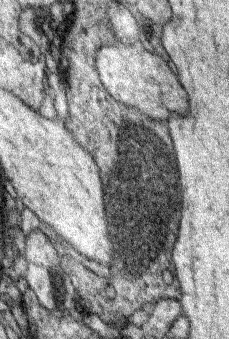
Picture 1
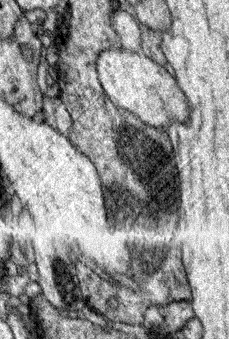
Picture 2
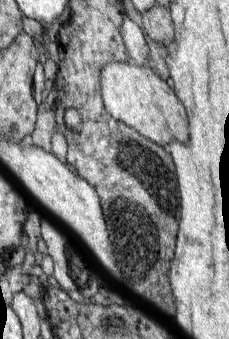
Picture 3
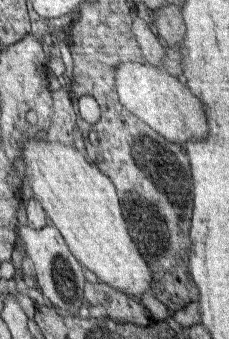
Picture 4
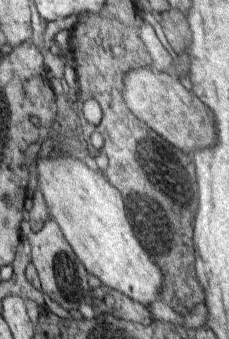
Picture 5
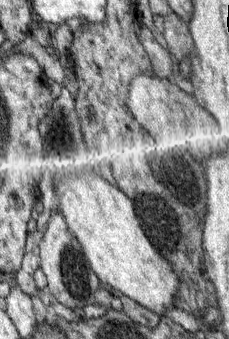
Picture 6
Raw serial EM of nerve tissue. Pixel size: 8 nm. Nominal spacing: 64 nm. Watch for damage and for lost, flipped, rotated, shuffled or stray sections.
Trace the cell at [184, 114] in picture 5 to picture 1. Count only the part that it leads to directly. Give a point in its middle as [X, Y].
[135, 78]

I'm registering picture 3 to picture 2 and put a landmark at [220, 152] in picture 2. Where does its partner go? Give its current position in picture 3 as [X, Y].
[213, 164]

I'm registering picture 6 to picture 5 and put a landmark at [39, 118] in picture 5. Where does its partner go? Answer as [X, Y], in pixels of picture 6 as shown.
[34, 118]

